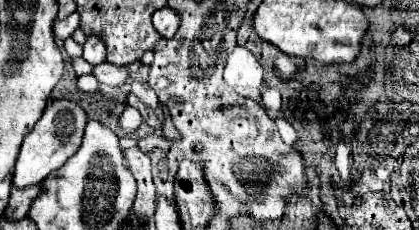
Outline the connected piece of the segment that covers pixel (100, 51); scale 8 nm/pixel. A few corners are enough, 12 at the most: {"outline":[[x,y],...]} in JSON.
{"outline":[[88,35],[84,55],[90,65],[106,61],[106,43]]}

